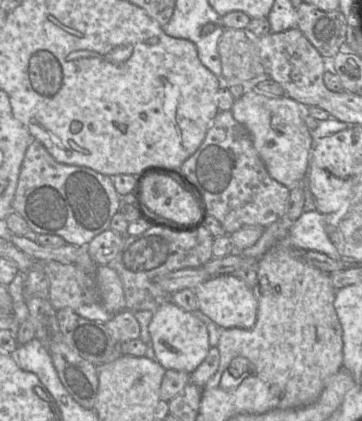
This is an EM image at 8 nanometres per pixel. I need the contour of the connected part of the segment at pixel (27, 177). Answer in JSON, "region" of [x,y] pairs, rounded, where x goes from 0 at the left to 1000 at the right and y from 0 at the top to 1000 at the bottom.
{"region":[[[102,333],[77,347],[58,392],[33,499],[102,556],[149,556],[188,580],[240,584],[273,553],[304,542],[334,468],[304,418],[232,394],[157,385]]]}

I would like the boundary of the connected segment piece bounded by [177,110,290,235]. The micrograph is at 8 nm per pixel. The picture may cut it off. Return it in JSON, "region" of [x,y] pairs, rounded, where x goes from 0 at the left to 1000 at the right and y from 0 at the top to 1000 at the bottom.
{"region":[[[635,261],[605,264],[597,271],[550,352],[508,382],[489,406],[552,466],[569,515],[575,511],[594,515],[622,544],[624,558],[635,558],[671,537],[738,539],[787,518],[801,449],[743,418],[699,347],[688,314],[644,280]]]}

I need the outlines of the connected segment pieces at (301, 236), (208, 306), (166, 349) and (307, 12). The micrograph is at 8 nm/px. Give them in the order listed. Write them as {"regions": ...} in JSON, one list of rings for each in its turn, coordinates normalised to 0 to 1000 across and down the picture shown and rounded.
{"regions":[[[[876,499],[837,504],[801,532],[787,572],[820,594],[873,596],[942,618],[942,606],[898,549],[895,511]]],[[[646,651],[583,656],[561,672],[544,677],[536,694],[547,715],[547,736],[613,781],[693,781],[704,772],[713,715],[696,684]]],[[[475,713],[448,722],[428,741],[409,774],[434,860],[456,879],[533,884],[569,850],[580,819],[566,767],[539,741],[517,741]]],[[[843,5],[818,24],[820,67],[892,138],[925,135],[953,116],[956,40],[939,26],[892,26]]]]}

